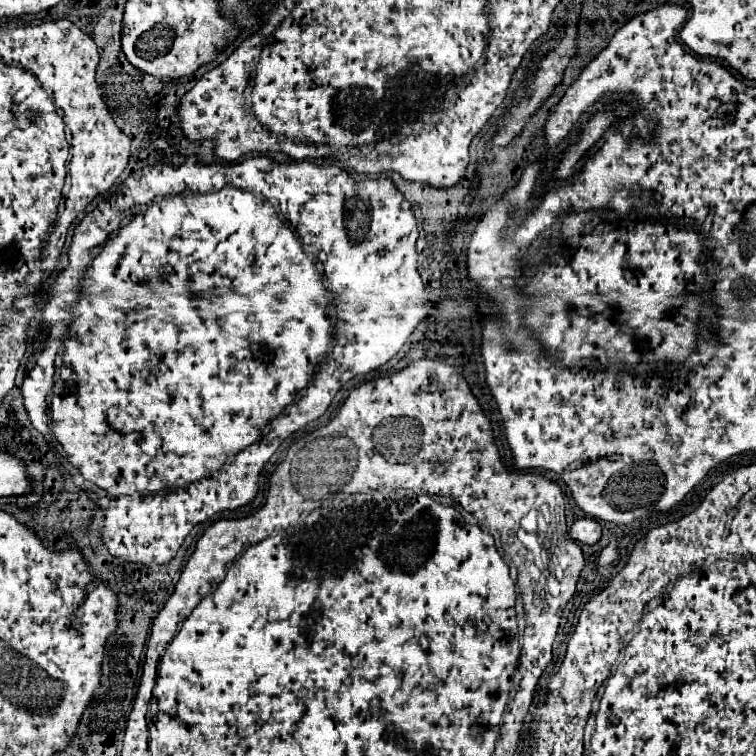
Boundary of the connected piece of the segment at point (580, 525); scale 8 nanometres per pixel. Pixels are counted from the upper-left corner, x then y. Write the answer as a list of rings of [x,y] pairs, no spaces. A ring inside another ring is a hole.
[[[579,518],[569,528],[569,538],[581,544],[595,544],[601,538],[601,526],[595,518]]]

